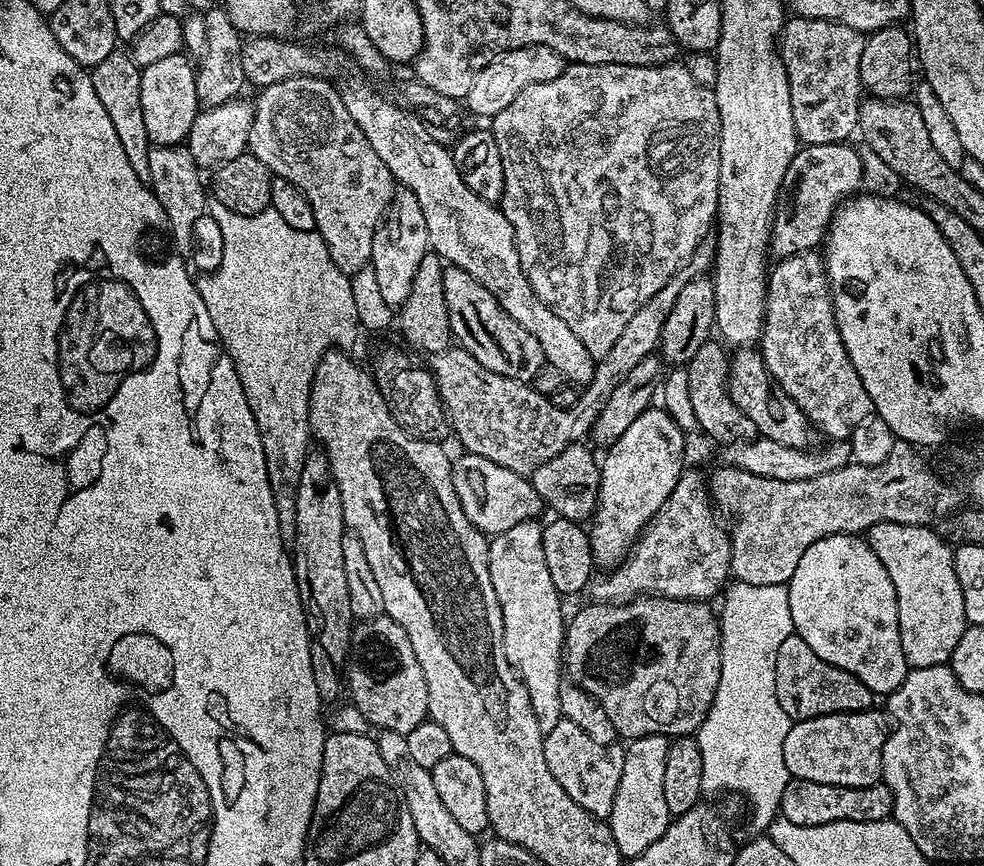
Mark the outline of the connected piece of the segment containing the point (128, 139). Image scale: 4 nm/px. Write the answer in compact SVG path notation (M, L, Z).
M117 50L110 54L110 58L102 58L102 62L91 69L90 75L94 82L94 94L98 94L98 102L102 102L106 114L110 114L110 122L114 122L114 130L118 130L118 139L122 141L122 150L126 150L126 159L134 174L138 174L143 184L150 185L150 149L154 145L148 139L146 121L142 118L141 71L127 51Z

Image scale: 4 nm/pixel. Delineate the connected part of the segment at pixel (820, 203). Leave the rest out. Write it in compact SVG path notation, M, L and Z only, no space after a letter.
M841 142L797 147L786 170L786 178L782 178L776 216L772 219L770 252L773 257L785 260L799 252L813 251L825 239L837 208L861 191L864 160L850 145L851 143Z

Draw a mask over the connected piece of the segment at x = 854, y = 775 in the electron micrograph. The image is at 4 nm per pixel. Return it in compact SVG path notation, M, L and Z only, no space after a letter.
M883 711L826 714L809 720L797 720L782 742L789 777L830 786L865 788L881 783L882 750L888 741L890 720Z

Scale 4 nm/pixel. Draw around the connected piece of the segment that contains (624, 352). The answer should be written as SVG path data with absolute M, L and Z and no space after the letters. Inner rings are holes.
M711 239L704 240L692 257L672 275L670 282L666 282L666 286L662 286L650 302L638 306L630 322L626 322L618 342L614 342L607 356L596 364L592 383L581 391L584 393L569 408L544 404L545 393L536 391L531 383L486 370L486 366L482 366L482 362L475 360L464 348L449 346L446 351L435 353L431 357L430 371L436 378L451 431L464 447L461 449L465 453L473 452L482 458L490 458L490 462L498 462L498 466L506 466L506 470L530 474L542 466L542 462L550 462L550 458L562 454L566 446L581 443L591 433L592 424L610 394L614 394L616 387L628 377L634 366L638 366L638 362L642 362L642 358L653 355L659 349L662 326L682 286L705 275L713 267L715 259L715 243Z

